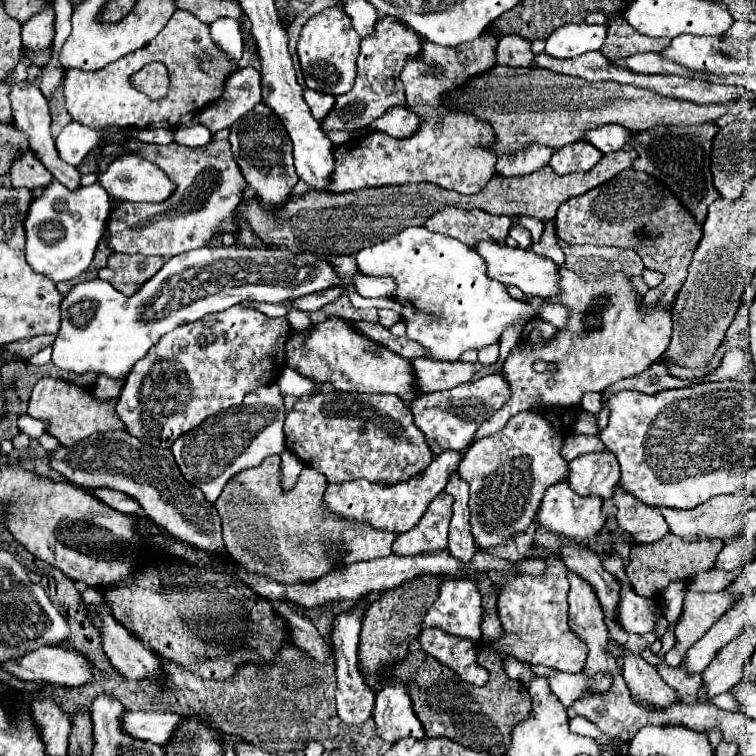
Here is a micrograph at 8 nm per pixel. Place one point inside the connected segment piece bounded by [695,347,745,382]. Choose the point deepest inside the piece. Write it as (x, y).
(733, 365)

